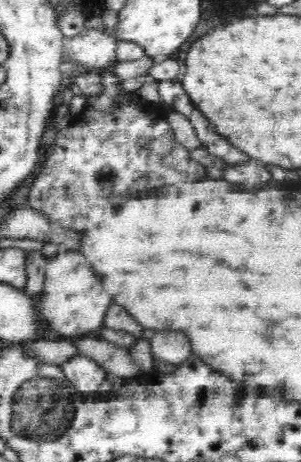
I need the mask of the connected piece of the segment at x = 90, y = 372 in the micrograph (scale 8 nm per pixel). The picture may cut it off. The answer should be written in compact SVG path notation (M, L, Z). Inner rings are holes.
M75 356L61 365L66 379L75 392L97 395L100 385L106 380L106 371L87 356Z

